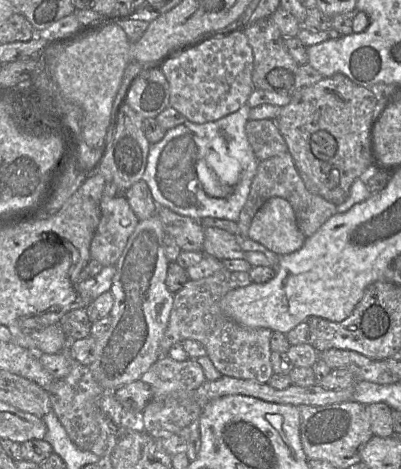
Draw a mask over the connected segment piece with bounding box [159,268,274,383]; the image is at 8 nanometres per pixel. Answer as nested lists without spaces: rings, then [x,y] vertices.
[[[225,268],[209,277],[188,280],[173,294],[173,306],[160,342],[159,357],[167,356],[174,344],[191,339],[204,346],[207,357],[223,376],[267,383],[274,373],[270,361],[270,339],[273,331],[268,328],[241,326],[225,316],[220,308],[221,299],[229,291],[251,283],[249,273],[229,271]]]

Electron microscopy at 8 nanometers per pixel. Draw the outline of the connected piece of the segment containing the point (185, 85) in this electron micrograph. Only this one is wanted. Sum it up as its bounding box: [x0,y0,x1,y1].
[161,32,255,124]

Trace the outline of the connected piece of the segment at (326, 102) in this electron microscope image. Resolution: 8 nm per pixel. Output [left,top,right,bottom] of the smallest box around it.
[275,73,377,205]

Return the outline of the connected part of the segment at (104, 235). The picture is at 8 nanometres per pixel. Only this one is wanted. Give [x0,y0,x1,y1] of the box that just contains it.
[90,195,139,267]

